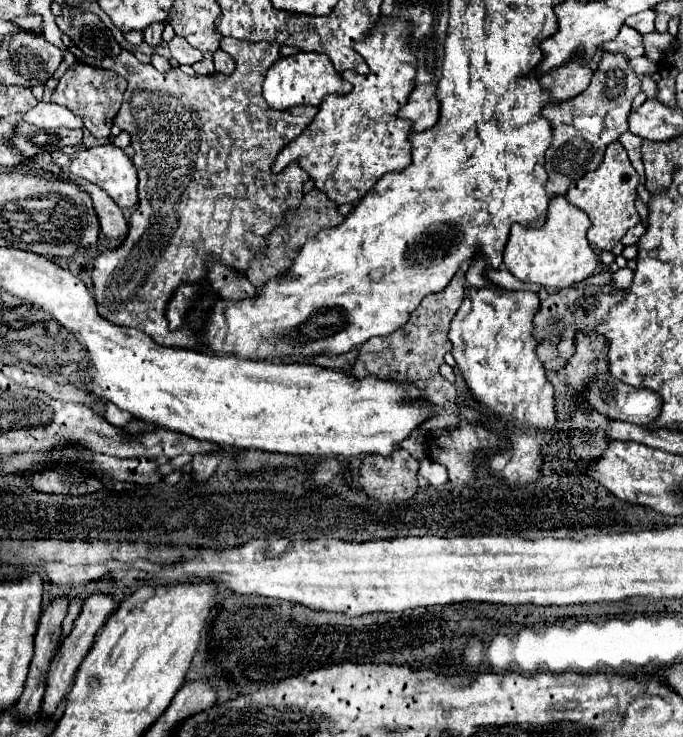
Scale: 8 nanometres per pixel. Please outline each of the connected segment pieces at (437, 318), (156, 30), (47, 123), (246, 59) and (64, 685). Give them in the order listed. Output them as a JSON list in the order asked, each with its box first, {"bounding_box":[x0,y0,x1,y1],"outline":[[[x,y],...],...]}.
[{"bounding_box":[354,272,464,404],"outline":[[[456,272],[452,282],[438,294],[430,294],[420,302],[420,306],[410,314],[410,320],[396,332],[382,336],[382,338],[370,338],[364,342],[358,350],[358,360],[354,362],[354,376],[376,376],[382,380],[396,380],[396,382],[412,382],[418,390],[422,390],[424,398],[428,398],[434,404],[446,404],[456,400],[454,386],[440,376],[438,368],[444,362],[444,354],[452,348],[448,340],[448,328],[450,320],[454,318],[456,310],[460,308],[464,292],[464,272]]]},{"bounding_box":[144,22,164,46],"outline":[[[156,22],[152,28],[144,30],[144,42],[152,44],[152,46],[158,46],[162,42],[162,30],[164,30],[164,22]]]},{"bounding_box":[24,102,84,130],"outline":[[[38,102],[36,108],[32,108],[28,114],[24,114],[24,120],[28,124],[38,126],[40,130],[56,130],[56,128],[82,128],[84,122],[80,116],[72,114],[64,106],[58,106],[54,102]]]},{"bounding_box":[92,37,318,350],"outline":[[[223,37],[220,41],[220,48],[230,54],[236,62],[236,70],[230,74],[230,76],[224,76],[224,74],[208,74],[208,76],[200,76],[200,74],[194,74],[194,76],[188,76],[184,74],[180,68],[172,68],[170,72],[158,72],[152,64],[142,64],[136,60],[134,54],[122,54],[122,76],[128,80],[128,88],[124,92],[124,102],[122,102],[122,108],[120,108],[120,114],[118,118],[114,118],[114,124],[118,124],[122,130],[130,132],[132,136],[132,148],[134,148],[134,166],[138,170],[138,192],[140,192],[140,202],[138,202],[138,208],[136,212],[130,216],[130,230],[126,234],[126,240],[114,248],[114,250],[106,250],[102,252],[96,262],[94,262],[94,270],[92,270],[92,282],[94,282],[94,298],[96,298],[96,304],[98,304],[98,314],[112,322],[112,324],[118,324],[118,326],[130,326],[130,328],[138,328],[146,334],[150,334],[154,338],[154,342],[158,344],[164,344],[164,346],[178,346],[178,348],[192,348],[196,350],[198,346],[202,346],[202,342],[198,340],[200,332],[202,332],[202,326],[206,322],[206,314],[208,310],[214,306],[216,302],[216,292],[204,288],[204,294],[200,296],[198,304],[192,306],[192,310],[188,312],[186,316],[186,326],[182,330],[170,330],[168,328],[168,320],[166,320],[166,306],[170,302],[170,296],[176,292],[176,288],[180,284],[202,284],[206,286],[206,262],[220,262],[224,266],[230,266],[230,268],[236,268],[236,272],[240,274],[246,274],[250,262],[254,258],[260,258],[264,254],[264,246],[266,246],[266,236],[270,234],[270,230],[274,230],[276,226],[280,226],[280,222],[284,222],[284,216],[288,210],[294,210],[300,206],[302,202],[302,188],[304,188],[304,182],[310,178],[306,170],[302,170],[298,166],[298,162],[294,164],[288,164],[282,172],[274,174],[272,172],[272,164],[276,160],[276,156],[280,154],[280,150],[284,146],[288,146],[294,138],[298,138],[302,134],[302,130],[314,120],[318,108],[314,106],[292,106],[288,110],[274,110],[268,106],[268,102],[264,100],[262,96],[262,80],[264,80],[264,74],[266,70],[280,58],[280,44],[272,44],[272,42],[248,42],[244,40],[237,40],[231,37]]]},{"bounding_box":[42,594,114,716],"outline":[[[94,594],[94,596],[90,596],[90,598],[84,600],[82,612],[80,612],[80,616],[78,616],[76,622],[74,622],[72,632],[64,638],[64,642],[62,642],[58,654],[54,656],[54,660],[52,660],[52,664],[50,664],[48,686],[46,686],[46,694],[44,694],[44,700],[42,700],[42,714],[44,714],[44,716],[52,716],[54,710],[56,710],[56,706],[58,706],[58,704],[64,700],[64,696],[68,694],[68,690],[70,690],[70,686],[72,686],[72,680],[74,680],[74,676],[76,676],[76,672],[78,672],[78,666],[82,664],[84,656],[86,656],[88,650],[92,648],[92,642],[94,642],[96,632],[102,628],[102,624],[106,622],[106,618],[108,618],[108,614],[110,614],[112,610],[114,610],[114,602],[112,602],[112,598],[106,596],[106,594]]]}]

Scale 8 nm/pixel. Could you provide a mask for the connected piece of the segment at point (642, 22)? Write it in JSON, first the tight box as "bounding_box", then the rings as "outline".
{"bounding_box":[626,10,656,34],"outline":[[[644,10],[640,14],[634,14],[634,16],[626,18],[626,24],[630,28],[638,30],[640,34],[648,34],[648,32],[654,32],[654,18],[656,18],[654,10]]]}

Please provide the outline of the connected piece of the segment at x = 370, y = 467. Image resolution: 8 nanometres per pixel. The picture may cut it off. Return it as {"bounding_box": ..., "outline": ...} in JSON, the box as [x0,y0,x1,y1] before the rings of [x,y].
{"bounding_box":[360,448,420,502],"outline":[[[402,448],[390,456],[366,456],[360,466],[360,484],[370,498],[380,502],[406,500],[418,490],[418,468],[420,462]]]}

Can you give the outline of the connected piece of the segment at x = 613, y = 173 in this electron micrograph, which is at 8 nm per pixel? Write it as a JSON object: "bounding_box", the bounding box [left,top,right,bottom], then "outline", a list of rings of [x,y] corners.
{"bounding_box":[566,142,640,250],"outline":[[[612,142],[596,172],[584,174],[584,178],[580,178],[570,186],[566,194],[568,200],[574,206],[580,206],[590,216],[592,226],[588,228],[588,240],[592,248],[612,250],[620,242],[620,238],[640,222],[640,214],[634,206],[634,194],[638,184],[640,184],[640,176],[632,168],[626,150],[622,148],[620,142]]]}

